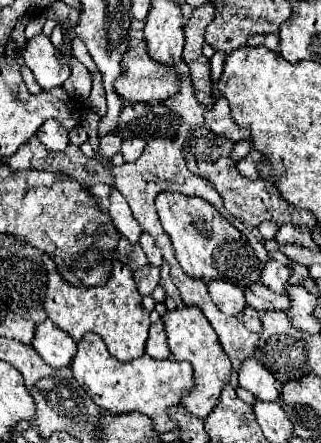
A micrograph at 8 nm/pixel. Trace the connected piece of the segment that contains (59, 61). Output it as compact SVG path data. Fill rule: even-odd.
M43 33L27 41L23 49L23 59L27 67L33 71L41 89L45 91L63 85L71 75L71 67L67 59Z

